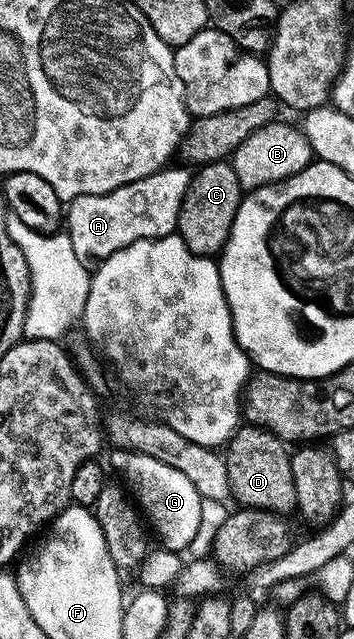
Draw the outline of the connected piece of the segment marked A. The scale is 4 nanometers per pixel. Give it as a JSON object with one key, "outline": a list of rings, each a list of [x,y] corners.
{"outline":[[[167,167],[154,176],[124,186],[107,196],[82,196],[68,208],[68,235],[84,262],[101,262],[141,240],[162,240],[178,231],[178,219],[191,173],[185,167]]]}

